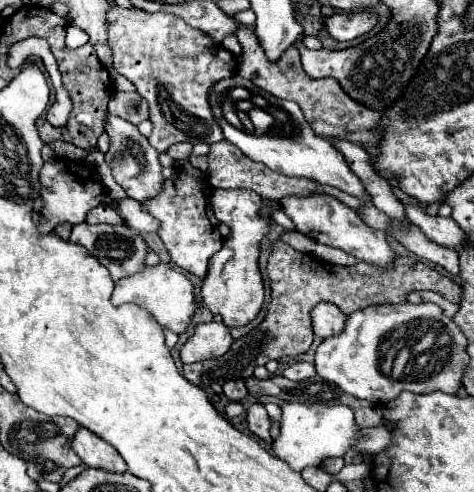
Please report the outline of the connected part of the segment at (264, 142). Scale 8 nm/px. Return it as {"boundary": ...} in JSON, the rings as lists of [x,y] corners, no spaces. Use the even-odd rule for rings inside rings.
{"boundary":[[[234,75],[230,79],[224,79],[214,85],[214,91],[210,93],[210,103],[214,107],[214,117],[218,119],[224,137],[236,145],[244,155],[248,155],[252,161],[268,165],[272,171],[278,171],[288,177],[306,177],[320,185],[330,185],[340,191],[346,191],[348,195],[354,195],[358,199],[370,197],[366,187],[362,185],[360,177],[350,169],[344,155],[326,139],[314,133],[310,123],[304,119],[302,109],[294,101],[278,99],[258,87],[254,83],[242,79],[240,75]],[[234,89],[246,89],[250,93],[248,99],[234,99]],[[254,103],[266,103],[266,115],[272,117],[272,123],[266,127],[264,135],[256,133],[256,127],[250,119],[250,111],[256,107]]]}

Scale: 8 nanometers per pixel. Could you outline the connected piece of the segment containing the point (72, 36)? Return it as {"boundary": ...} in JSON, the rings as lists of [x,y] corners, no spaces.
{"boundary":[[[68,25],[68,31],[66,31],[66,47],[70,49],[76,49],[80,45],[88,43],[88,35],[84,29],[76,27],[76,25]]]}

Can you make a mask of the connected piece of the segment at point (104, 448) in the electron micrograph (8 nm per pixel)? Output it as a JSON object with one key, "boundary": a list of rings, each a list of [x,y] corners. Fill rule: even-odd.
{"boundary":[[[80,427],[78,435],[74,435],[74,443],[72,443],[76,455],[94,469],[104,469],[104,471],[112,471],[112,473],[124,473],[126,471],[126,463],[124,459],[118,455],[118,451],[114,447],[110,447],[104,439],[100,439],[98,435],[94,435],[92,431]]]}

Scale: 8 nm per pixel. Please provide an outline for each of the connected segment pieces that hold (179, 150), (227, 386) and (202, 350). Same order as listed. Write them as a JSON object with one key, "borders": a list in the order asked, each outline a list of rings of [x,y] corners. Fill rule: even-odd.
{"borders":[[[[174,143],[174,145],[170,145],[168,147],[168,155],[172,157],[172,159],[188,159],[190,157],[190,151],[192,151],[192,143]]],[[[228,381],[228,383],[224,383],[224,395],[228,399],[232,399],[232,401],[242,401],[248,395],[244,381]]],[[[202,323],[196,327],[194,337],[190,337],[180,349],[182,363],[198,363],[222,357],[228,353],[232,341],[234,339],[224,323]]]]}

